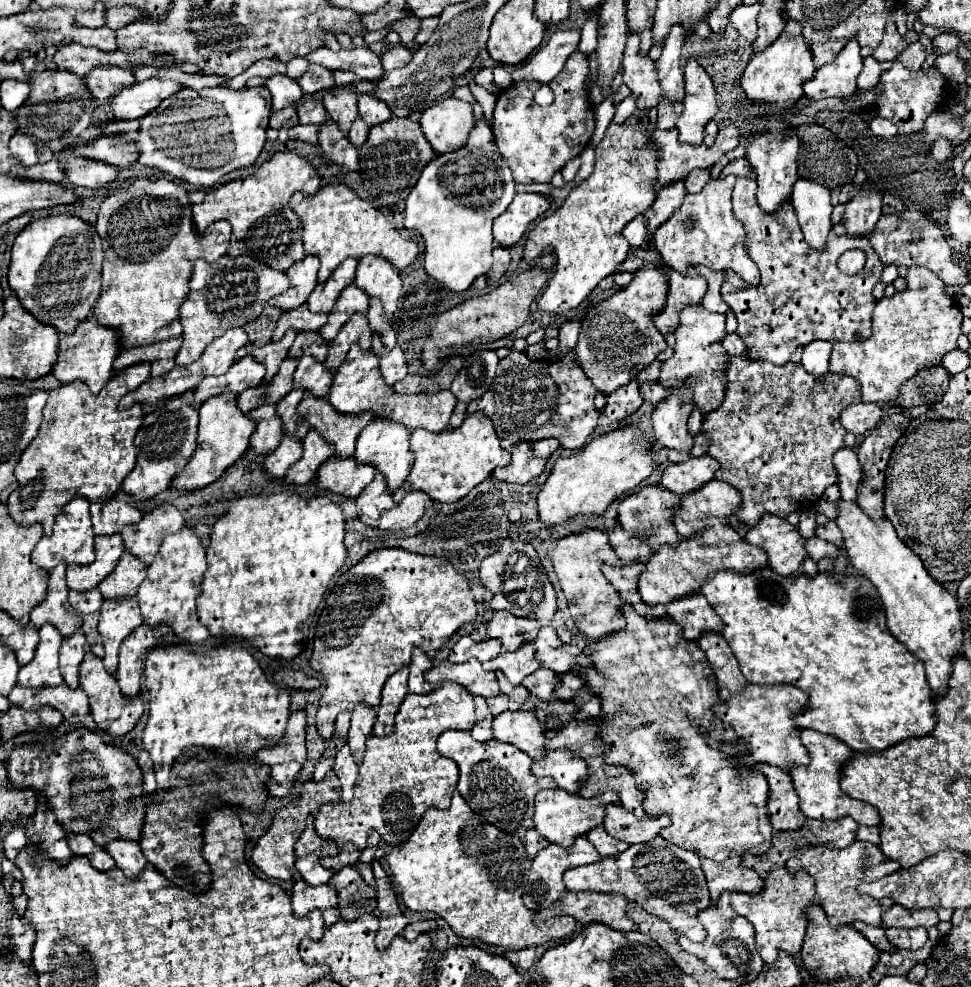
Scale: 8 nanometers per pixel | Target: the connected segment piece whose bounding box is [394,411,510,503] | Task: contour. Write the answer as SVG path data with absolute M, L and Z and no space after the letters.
M484 411L470 413L458 429L444 429L440 433L416 429L412 433L410 447L414 451L416 461L412 465L408 479L394 493L396 501L400 501L406 493L420 489L436 501L452 503L468 495L496 467L506 467L510 463L510 453L500 447L500 439L494 431L494 425Z

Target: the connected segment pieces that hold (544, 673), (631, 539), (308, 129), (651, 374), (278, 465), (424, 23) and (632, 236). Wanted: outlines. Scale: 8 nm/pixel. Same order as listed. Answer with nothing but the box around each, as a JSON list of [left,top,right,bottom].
[[522,667,559,702],[606,523,652,563],[288,125,318,143],[636,361,660,383],[264,435,302,479],[414,17,438,45],[622,215,648,249]]

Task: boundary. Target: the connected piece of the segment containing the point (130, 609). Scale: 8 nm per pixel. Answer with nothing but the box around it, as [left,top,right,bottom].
[98,597,142,675]

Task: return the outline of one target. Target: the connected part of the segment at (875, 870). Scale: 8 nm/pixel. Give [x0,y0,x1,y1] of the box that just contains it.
[786,841,900,925]

